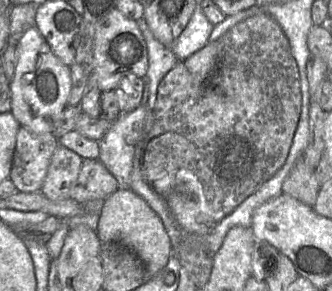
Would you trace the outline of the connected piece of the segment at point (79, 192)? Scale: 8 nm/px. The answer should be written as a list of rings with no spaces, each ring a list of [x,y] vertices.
[[[98,158],[83,159],[69,194],[71,199],[85,203],[91,200],[105,200],[118,189],[118,182]]]

